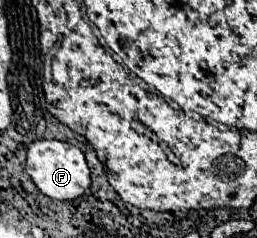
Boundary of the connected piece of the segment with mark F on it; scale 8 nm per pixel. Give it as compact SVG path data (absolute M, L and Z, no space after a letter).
M37 140L27 148L27 166L25 172L33 178L35 186L49 198L55 200L75 200L79 198L91 184L91 172L85 162L83 152L69 144L59 140Z

